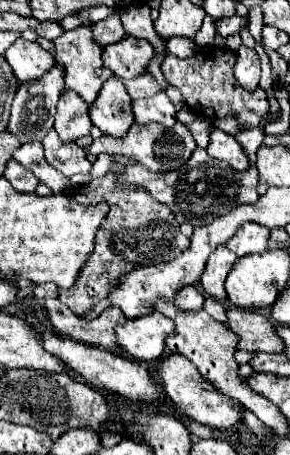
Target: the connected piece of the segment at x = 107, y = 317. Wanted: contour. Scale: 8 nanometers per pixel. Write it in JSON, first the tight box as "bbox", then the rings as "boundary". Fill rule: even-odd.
{"bbox":[43,297,125,349],"boundary":[[[45,297],[43,303],[47,309],[49,321],[61,335],[77,339],[77,341],[93,345],[93,347],[103,347],[103,349],[117,347],[113,329],[115,329],[115,325],[125,321],[125,315],[119,307],[107,307],[97,319],[87,321],[87,319],[71,313],[67,307],[63,307],[63,303],[59,303],[53,297]]]}

